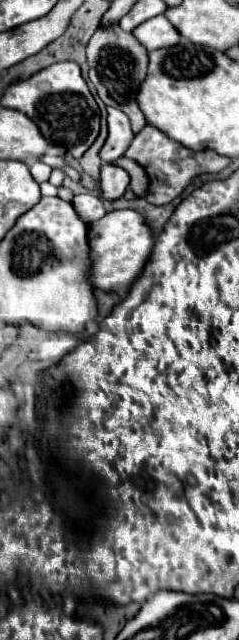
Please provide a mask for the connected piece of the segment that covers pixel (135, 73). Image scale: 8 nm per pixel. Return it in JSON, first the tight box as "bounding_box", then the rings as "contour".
{"bounding_box":[87,24,147,126],"contour":[[[119,24],[99,26],[91,42],[87,44],[87,64],[89,80],[95,84],[99,98],[107,106],[123,110],[129,116],[131,126],[145,126],[145,118],[135,102],[135,94],[147,72],[147,50],[139,46],[139,42],[129,32],[121,30]]]}

